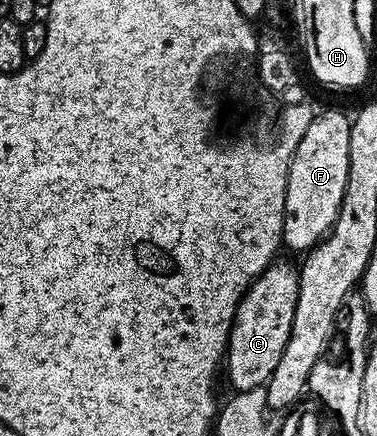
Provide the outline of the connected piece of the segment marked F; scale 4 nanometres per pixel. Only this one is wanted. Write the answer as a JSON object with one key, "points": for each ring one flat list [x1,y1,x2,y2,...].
{"points":[[328,109,325,113,317,112,310,127,306,127,306,135,302,135,302,143,298,143,288,165,282,238,285,250,288,248,299,255,307,254,309,249,327,237,336,222,348,182,352,123,353,118,347,117,342,110]]}

